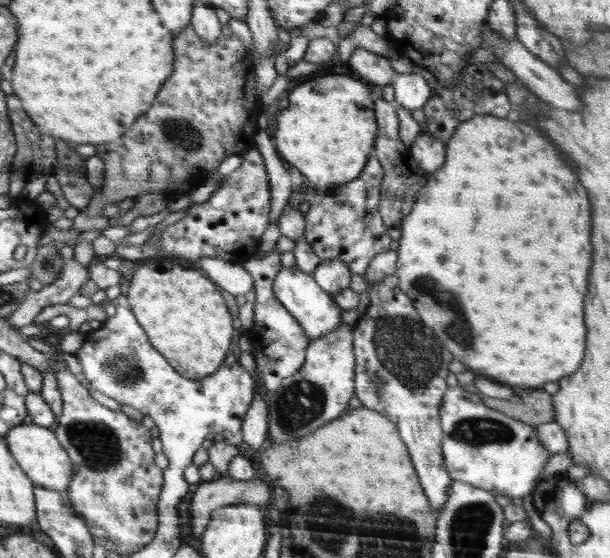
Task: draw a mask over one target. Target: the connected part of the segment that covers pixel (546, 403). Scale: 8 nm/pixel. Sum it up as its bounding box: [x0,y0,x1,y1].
[489,388,555,426]

